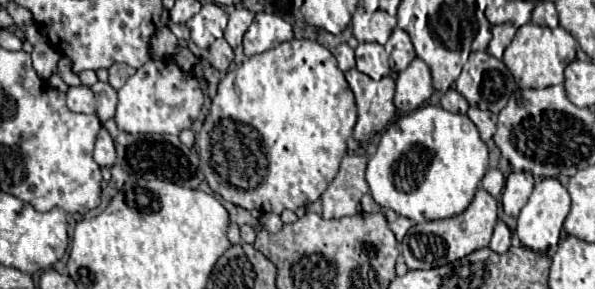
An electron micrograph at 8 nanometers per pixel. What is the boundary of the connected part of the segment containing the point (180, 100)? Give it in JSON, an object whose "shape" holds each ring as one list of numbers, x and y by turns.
{"shape":[[171,57,149,59,119,89,115,121,119,129,133,133,133,135,135,133,175,133,179,135,183,129,191,129,193,121,201,113,201,107,203,107,203,91,195,77,187,79,185,73,177,67,177,63]]}

